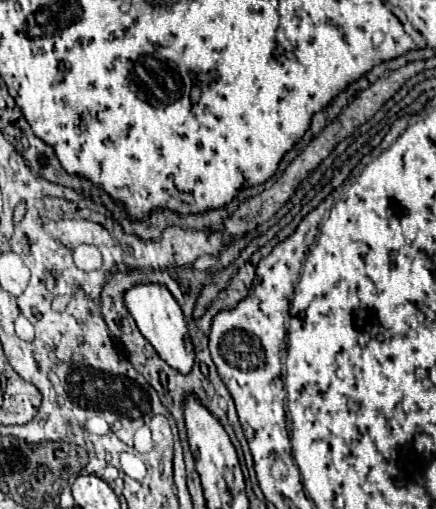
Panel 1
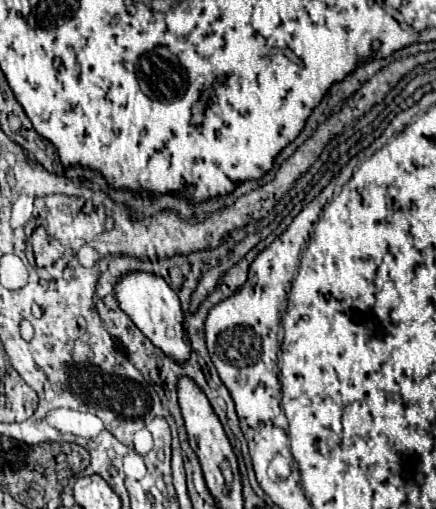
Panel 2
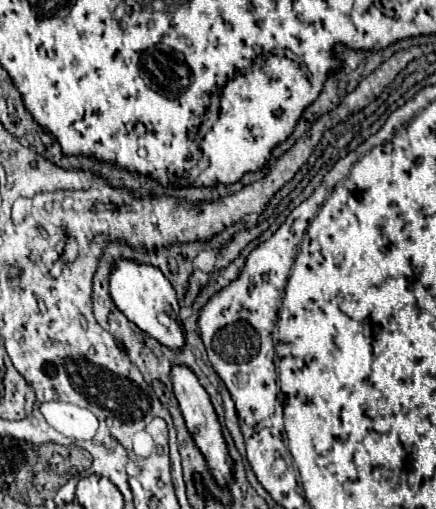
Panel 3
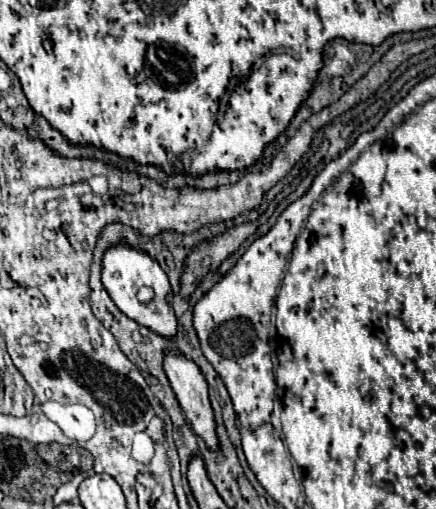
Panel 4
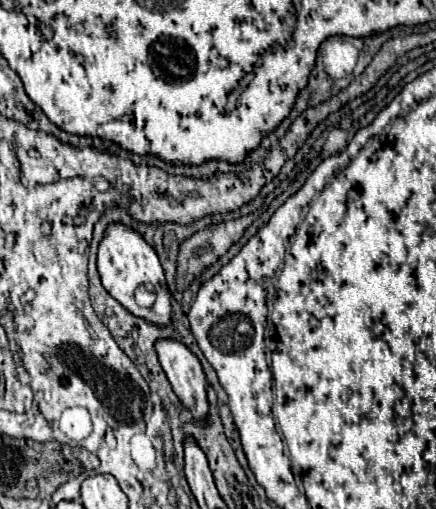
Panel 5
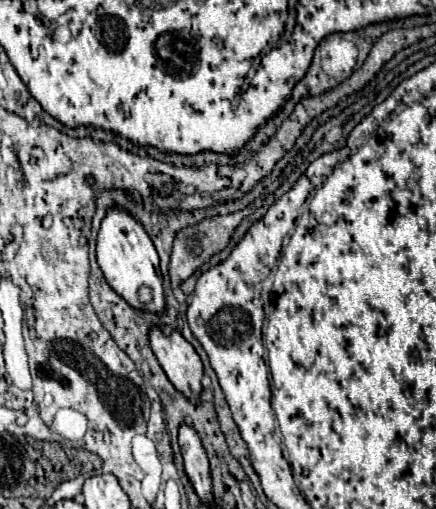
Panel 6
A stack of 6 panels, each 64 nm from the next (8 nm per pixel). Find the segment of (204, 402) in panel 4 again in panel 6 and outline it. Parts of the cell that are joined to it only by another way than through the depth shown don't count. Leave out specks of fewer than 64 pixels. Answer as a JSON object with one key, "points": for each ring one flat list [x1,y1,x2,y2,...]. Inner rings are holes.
{"points":[[150,328,150,348,156,354,170,382,192,402,198,402,202,390,202,360,192,344,172,328]]}

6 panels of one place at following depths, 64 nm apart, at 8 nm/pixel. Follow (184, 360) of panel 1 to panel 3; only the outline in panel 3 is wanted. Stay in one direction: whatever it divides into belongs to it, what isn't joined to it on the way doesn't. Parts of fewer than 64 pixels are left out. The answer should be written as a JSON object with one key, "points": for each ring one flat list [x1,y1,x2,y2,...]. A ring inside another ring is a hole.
{"points":[[120,258,114,262,110,270,110,296,116,308,132,320,140,330,150,334,152,338,160,340,168,348,182,348,184,346,184,330,178,318,178,298,172,284,160,272,160,268,150,264,140,264,136,260]]}

